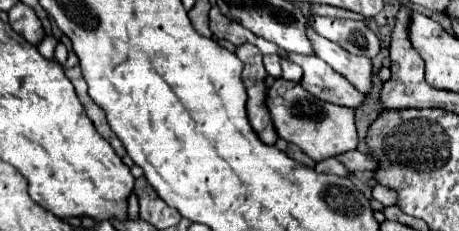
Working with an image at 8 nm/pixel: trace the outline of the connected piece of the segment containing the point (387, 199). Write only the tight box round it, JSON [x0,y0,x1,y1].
[372,186,396,206]

